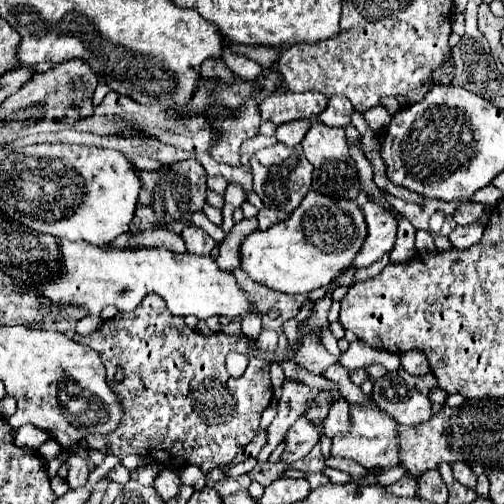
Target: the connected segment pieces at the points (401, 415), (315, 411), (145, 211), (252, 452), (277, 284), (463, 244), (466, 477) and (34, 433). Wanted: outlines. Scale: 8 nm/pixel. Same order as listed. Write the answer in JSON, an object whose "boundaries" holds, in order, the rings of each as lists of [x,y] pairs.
{"boundaries":[[[[400,367],[374,381],[372,399],[400,425],[418,425],[432,415],[432,403],[428,399],[432,387],[436,387],[432,373],[414,377]]],[[[332,389],[332,391],[322,391],[318,397],[316,397],[316,401],[310,405],[310,411],[306,413],[312,421],[324,421],[326,419],[326,415],[328,415],[328,411],[330,411],[330,403],[334,401],[334,399],[340,399],[342,397],[342,393],[338,391],[338,389]]],[[[194,159],[164,165],[160,171],[140,171],[140,179],[142,191],[132,223],[136,229],[168,229],[182,233],[182,229],[190,225],[192,213],[206,203],[206,173]]],[[[259,429],[256,437],[248,445],[239,450],[238,454],[232,462],[226,465],[221,465],[219,468],[229,468],[247,460],[250,457],[256,457],[267,443],[267,435],[268,432],[266,430]]],[[[310,191],[288,219],[266,231],[254,231],[242,241],[240,269],[274,291],[310,293],[316,287],[328,287],[342,267],[352,265],[364,237],[366,221],[354,201],[330,199]]],[[[470,223],[470,225],[458,225],[452,233],[450,233],[450,241],[454,247],[458,249],[468,249],[470,245],[478,243],[482,239],[484,233],[484,225],[482,223]]],[[[452,463],[452,471],[454,471],[454,477],[458,483],[462,483],[464,487],[470,487],[474,489],[476,487],[476,475],[472,473],[472,469],[466,465],[466,463]]],[[[24,425],[16,431],[16,443],[18,445],[26,445],[26,447],[34,447],[38,449],[44,441],[50,439],[50,433],[48,431],[42,431],[34,425]]]]}

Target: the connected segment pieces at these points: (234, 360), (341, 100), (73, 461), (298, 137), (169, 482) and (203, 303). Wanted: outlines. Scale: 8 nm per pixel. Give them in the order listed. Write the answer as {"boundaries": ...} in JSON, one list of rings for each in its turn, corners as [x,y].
{"boundaries":[[[[228,354],[226,356],[226,369],[231,377],[239,378],[244,374],[247,366],[244,364],[247,363],[245,359],[247,358],[240,354]]],[[[330,97],[328,107],[318,115],[318,121],[322,121],[328,127],[346,127],[350,123],[354,107],[346,97]]],[[[70,455],[68,461],[66,461],[66,465],[68,465],[68,477],[66,477],[68,485],[72,489],[84,487],[88,483],[88,477],[90,477],[88,461],[84,457],[80,457],[80,455]]],[[[298,119],[298,121],[282,123],[276,131],[276,139],[280,143],[284,143],[286,147],[296,147],[304,139],[304,135],[308,133],[308,127],[312,127],[310,119]]],[[[162,469],[160,475],[158,475],[156,481],[154,481],[154,489],[158,491],[158,495],[160,495],[164,501],[176,497],[178,491],[180,491],[180,487],[182,487],[180,475],[178,475],[176,471],[172,471],[172,469]]],[[[60,241],[58,273],[50,281],[42,283],[18,283],[18,287],[34,289],[38,297],[50,301],[48,315],[52,319],[66,319],[64,307],[80,307],[90,315],[100,315],[104,307],[114,305],[118,311],[134,311],[138,303],[148,295],[160,295],[174,315],[194,315],[208,319],[212,315],[242,315],[242,331],[250,339],[258,339],[262,325],[248,303],[246,295],[238,287],[234,275],[216,265],[212,257],[200,257],[184,253],[182,257],[164,247],[94,247],[90,243]]]]}

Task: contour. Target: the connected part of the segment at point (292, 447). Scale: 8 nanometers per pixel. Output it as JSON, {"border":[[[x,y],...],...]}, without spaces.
{"border":[[[300,415],[300,419],[286,433],[286,439],[284,439],[286,449],[282,453],[282,461],[294,463],[294,461],[306,457],[318,441],[320,441],[318,425],[312,423],[310,419],[306,419],[306,415]]]}

